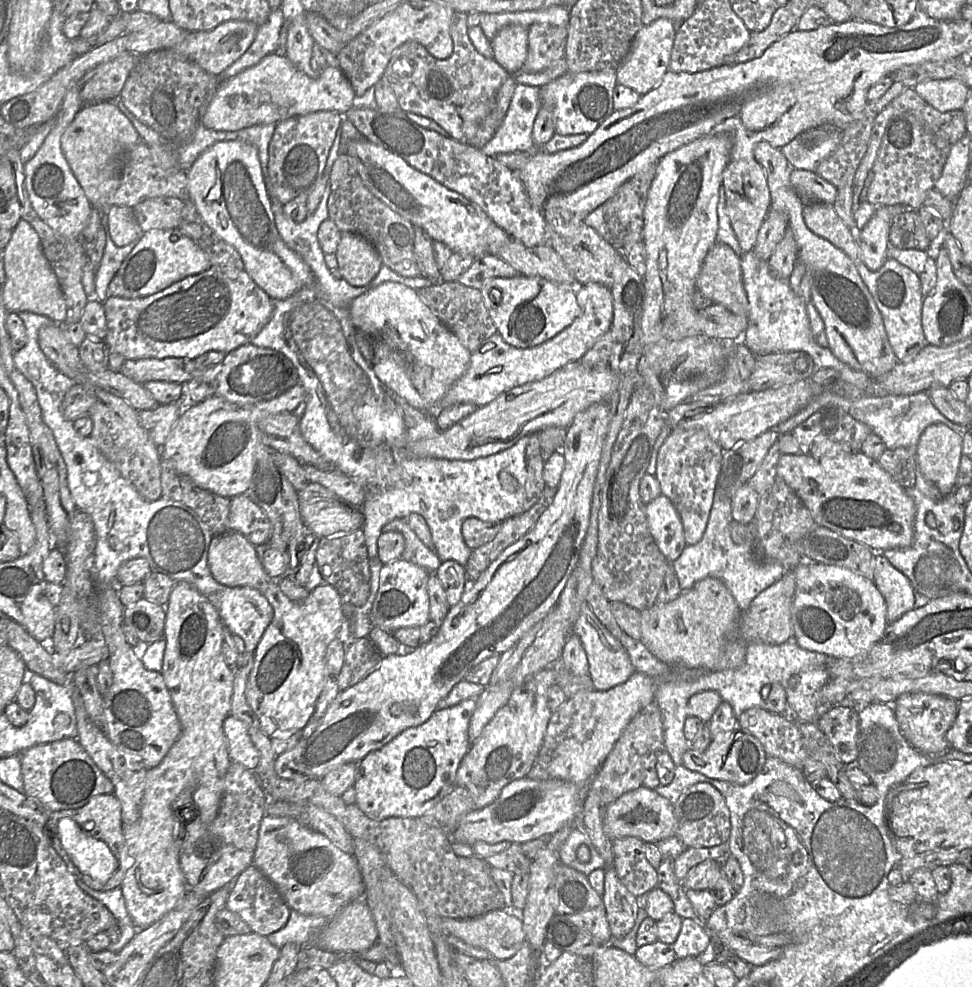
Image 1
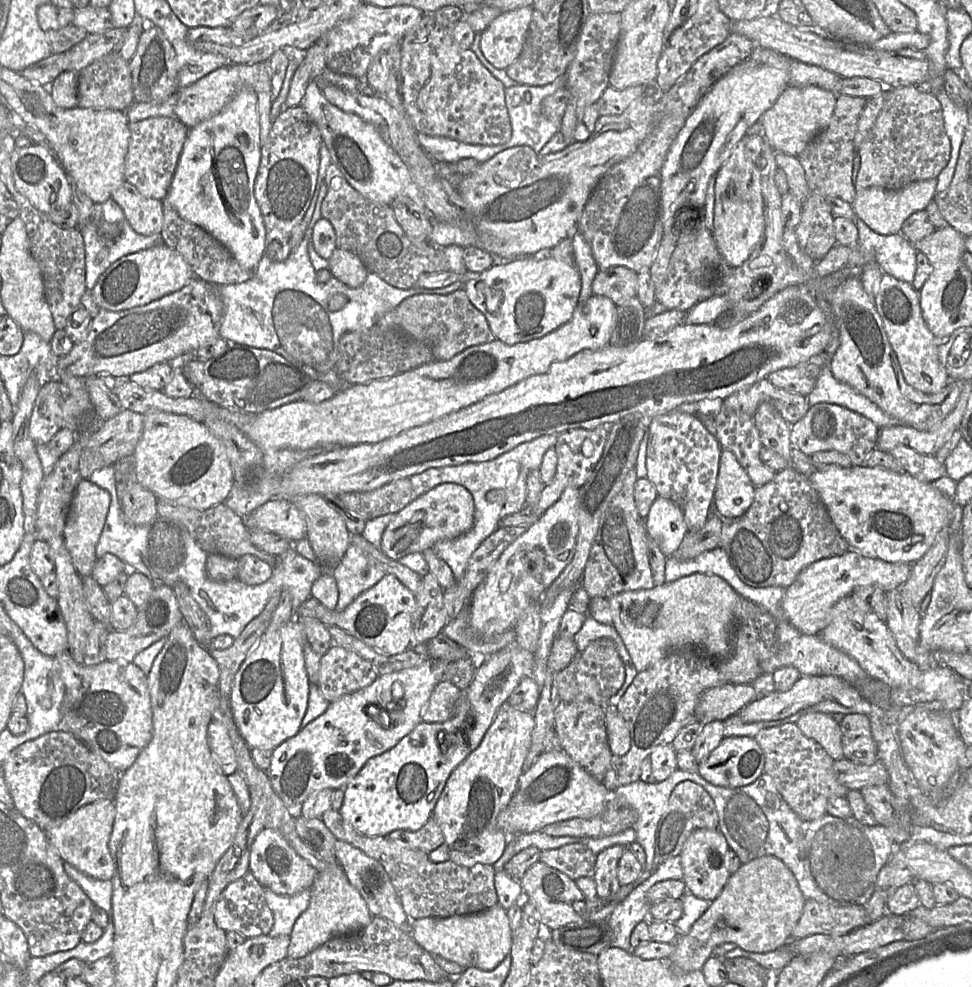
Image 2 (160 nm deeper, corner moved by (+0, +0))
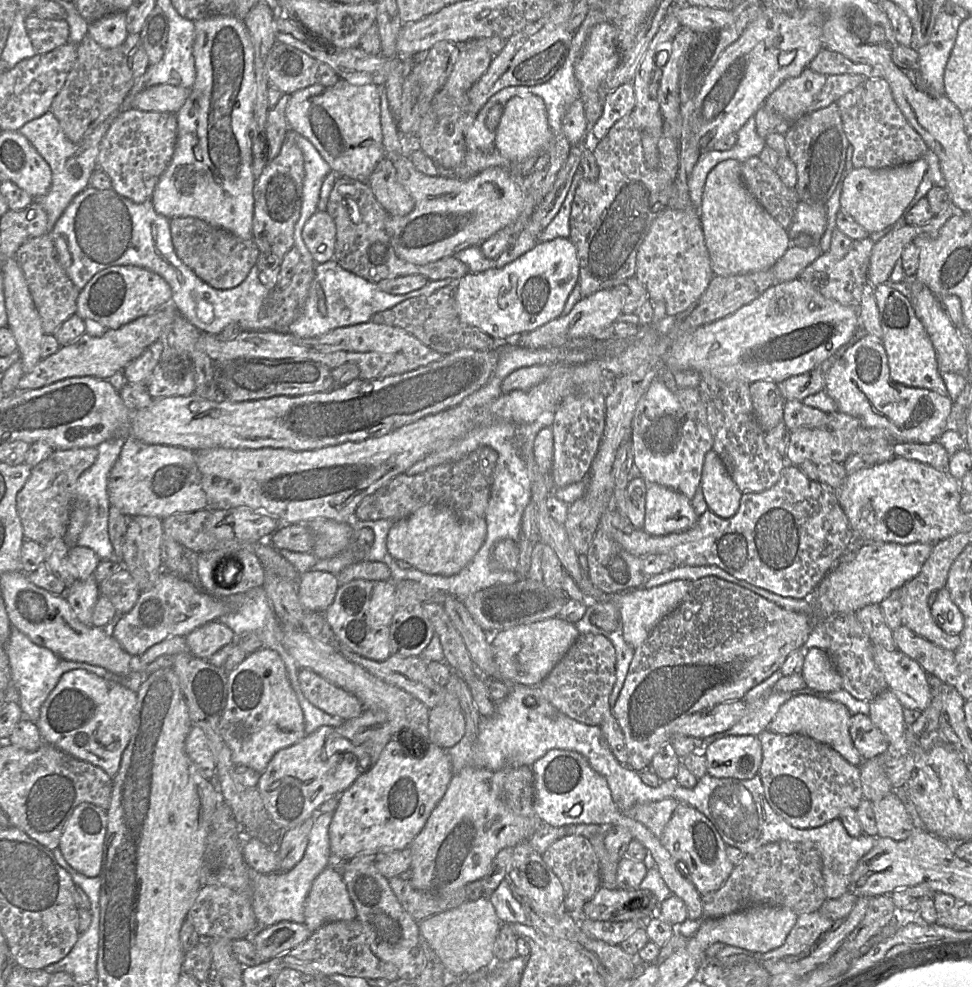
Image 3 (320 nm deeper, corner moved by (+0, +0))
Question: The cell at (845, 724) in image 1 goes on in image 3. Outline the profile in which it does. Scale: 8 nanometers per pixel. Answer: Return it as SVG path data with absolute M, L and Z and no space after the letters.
M852 714L849 720L849 734L863 760L884 754L888 749L887 739L868 715Z

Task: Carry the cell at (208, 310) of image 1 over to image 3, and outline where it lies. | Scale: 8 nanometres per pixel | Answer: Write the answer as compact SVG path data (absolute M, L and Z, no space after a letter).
M170 303L120 328L108 329L101 336L91 336L85 332L73 342L61 346L54 354L41 359L31 372L23 374L18 382L17 391L38 389L72 377L93 376L107 379L116 372L122 371L149 345L159 340L163 329L174 320L177 314L176 308Z

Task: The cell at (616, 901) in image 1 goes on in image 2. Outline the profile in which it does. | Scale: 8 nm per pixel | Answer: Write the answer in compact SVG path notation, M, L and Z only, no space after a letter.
M614 845L597 855L594 880L599 898L609 898L619 890L618 865L625 849L626 846Z

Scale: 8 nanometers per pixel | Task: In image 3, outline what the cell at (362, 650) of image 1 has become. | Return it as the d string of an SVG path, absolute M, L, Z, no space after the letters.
M300 669L297 676L305 698L320 710L343 720L356 718L364 710L356 696L330 683L314 671Z

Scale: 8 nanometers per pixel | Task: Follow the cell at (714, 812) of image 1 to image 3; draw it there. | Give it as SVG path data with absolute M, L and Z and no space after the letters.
M666 798L655 802L637 803L623 812L628 817L641 822L659 838L678 805L679 802L674 798Z

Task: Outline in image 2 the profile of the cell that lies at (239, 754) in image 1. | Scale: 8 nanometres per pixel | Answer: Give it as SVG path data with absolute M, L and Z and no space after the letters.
M212 721L208 726L207 738L215 761L227 777L237 773L236 754L227 728L220 722Z

